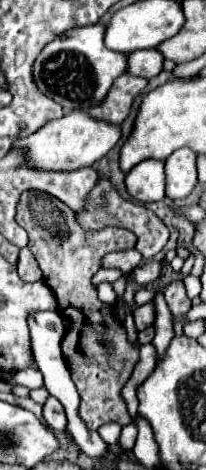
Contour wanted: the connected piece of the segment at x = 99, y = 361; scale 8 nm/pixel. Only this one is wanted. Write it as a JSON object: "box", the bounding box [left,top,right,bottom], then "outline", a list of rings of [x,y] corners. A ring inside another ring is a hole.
{"box":[17,190,139,430],"outline":[[[29,190],[23,192],[17,204],[17,224],[29,234],[29,250],[33,252],[45,284],[57,298],[57,310],[67,318],[67,334],[61,342],[63,358],[71,372],[71,378],[81,394],[79,414],[89,430],[97,430],[101,424],[117,422],[129,424],[129,412],[119,392],[127,382],[139,352],[127,342],[123,324],[117,320],[113,304],[105,304],[97,298],[93,276],[101,268],[101,260],[109,252],[127,250],[135,246],[135,234],[123,228],[103,228],[99,232],[87,232],[79,228],[75,210],[67,208],[51,194]]]}

